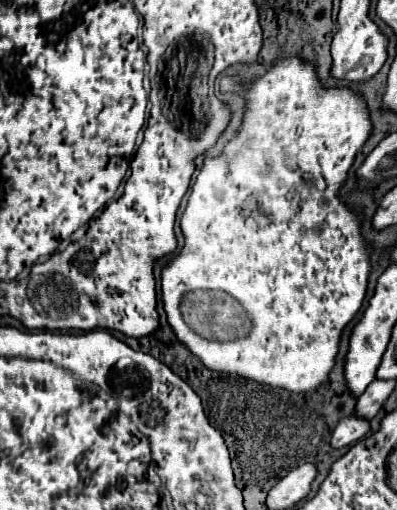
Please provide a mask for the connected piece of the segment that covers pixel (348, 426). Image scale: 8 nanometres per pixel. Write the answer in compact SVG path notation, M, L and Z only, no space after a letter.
M353 414L351 418L343 418L343 420L337 424L337 428L335 428L333 436L331 436L331 446L333 446L333 448L345 448L345 446L349 446L349 444L355 444L355 442L361 440L369 430L371 430L369 422L367 422L365 418L361 418L361 416L357 416L357 414Z

